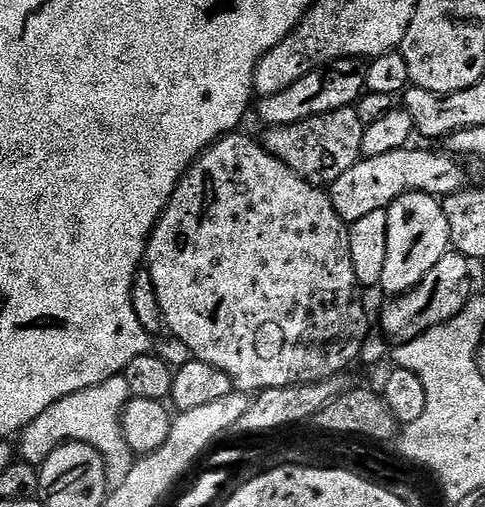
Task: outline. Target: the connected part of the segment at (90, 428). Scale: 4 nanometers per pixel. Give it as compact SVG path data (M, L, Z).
M120 375L105 379L105 383L97 383L97 387L85 387L85 391L73 391L73 395L65 395L65 399L57 399L57 403L53 403L53 407L41 411L41 415L37 415L37 419L33 419L33 423L29 423L23 428L23 432L18 434L18 456L26 464L38 467L43 464L45 459L49 459L49 455L57 446L66 445L68 441L85 443L96 449L105 463L105 479L108 490L121 487L121 482L128 477L129 471L133 471L137 460L136 453L131 450L129 443L125 443L125 435L121 431L121 415L131 398L129 383L125 383L125 379Z

